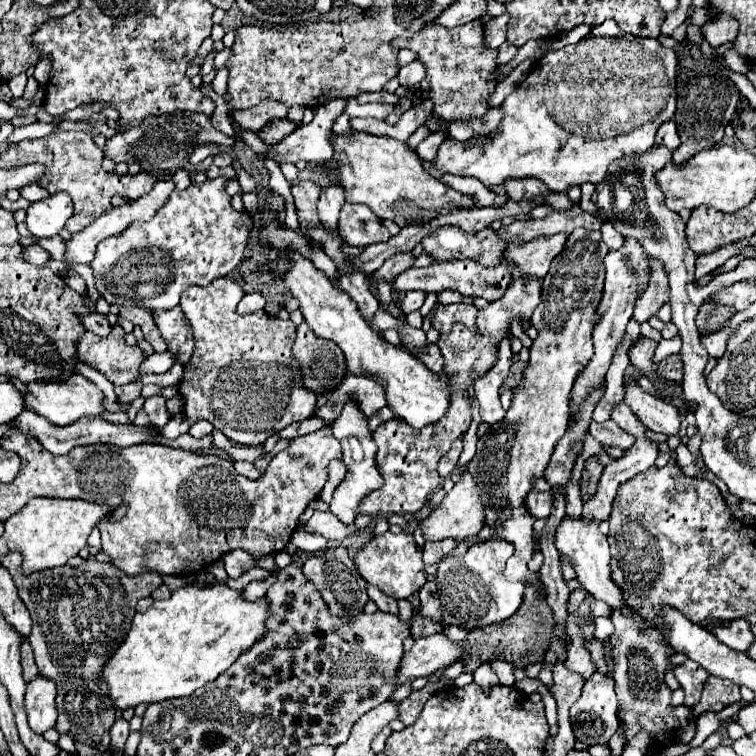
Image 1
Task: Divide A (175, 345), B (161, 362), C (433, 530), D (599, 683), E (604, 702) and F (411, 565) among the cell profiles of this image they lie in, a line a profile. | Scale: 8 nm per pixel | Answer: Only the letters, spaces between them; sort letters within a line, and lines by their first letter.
A
B
C
D E
F

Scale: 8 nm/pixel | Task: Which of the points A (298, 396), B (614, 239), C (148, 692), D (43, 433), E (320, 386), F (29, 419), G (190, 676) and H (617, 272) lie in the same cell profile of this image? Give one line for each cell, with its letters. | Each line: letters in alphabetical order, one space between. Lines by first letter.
A
B
C G
D F
E
H

